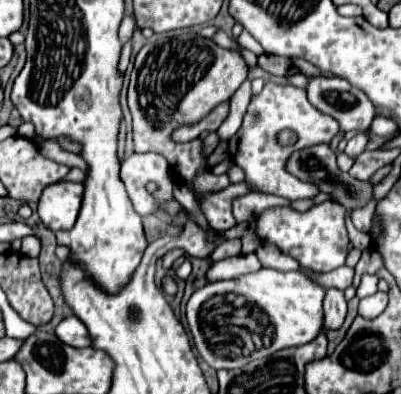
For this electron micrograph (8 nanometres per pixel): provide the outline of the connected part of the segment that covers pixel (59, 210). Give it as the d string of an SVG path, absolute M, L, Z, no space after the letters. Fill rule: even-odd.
M56 182L42 190L38 200L38 214L42 224L56 230L68 230L76 222L82 202L82 184Z

